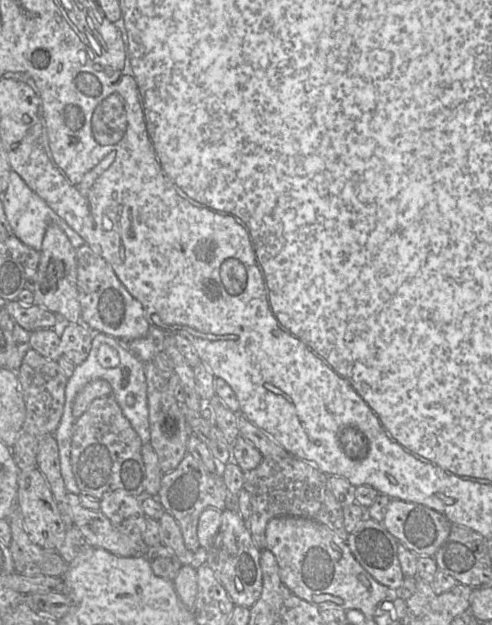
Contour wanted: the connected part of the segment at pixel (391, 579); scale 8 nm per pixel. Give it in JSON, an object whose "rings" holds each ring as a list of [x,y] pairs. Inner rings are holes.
{"rings":[[[366,516],[346,539],[361,566],[380,584],[399,589],[405,576],[398,559],[399,541],[382,523]]]}

